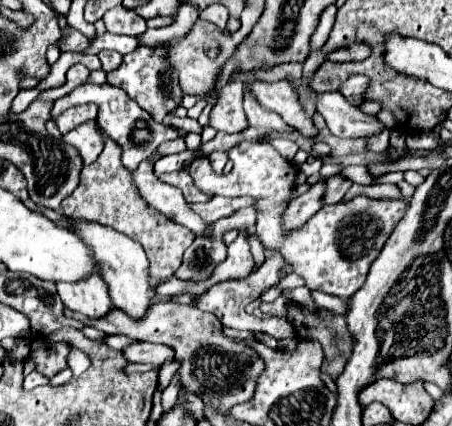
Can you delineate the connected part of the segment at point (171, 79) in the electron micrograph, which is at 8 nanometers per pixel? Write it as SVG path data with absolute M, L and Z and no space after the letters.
M139 45L133 53L123 57L123 63L115 71L107 73L109 83L125 89L125 93L129 93L129 97L135 99L137 105L141 109L145 109L155 121L163 121L165 115L169 115L171 111L175 111L181 105L181 99L183 99L183 91L179 87L179 77L175 73L175 69L169 69L165 57L167 57L165 47L159 49L159 47Z

